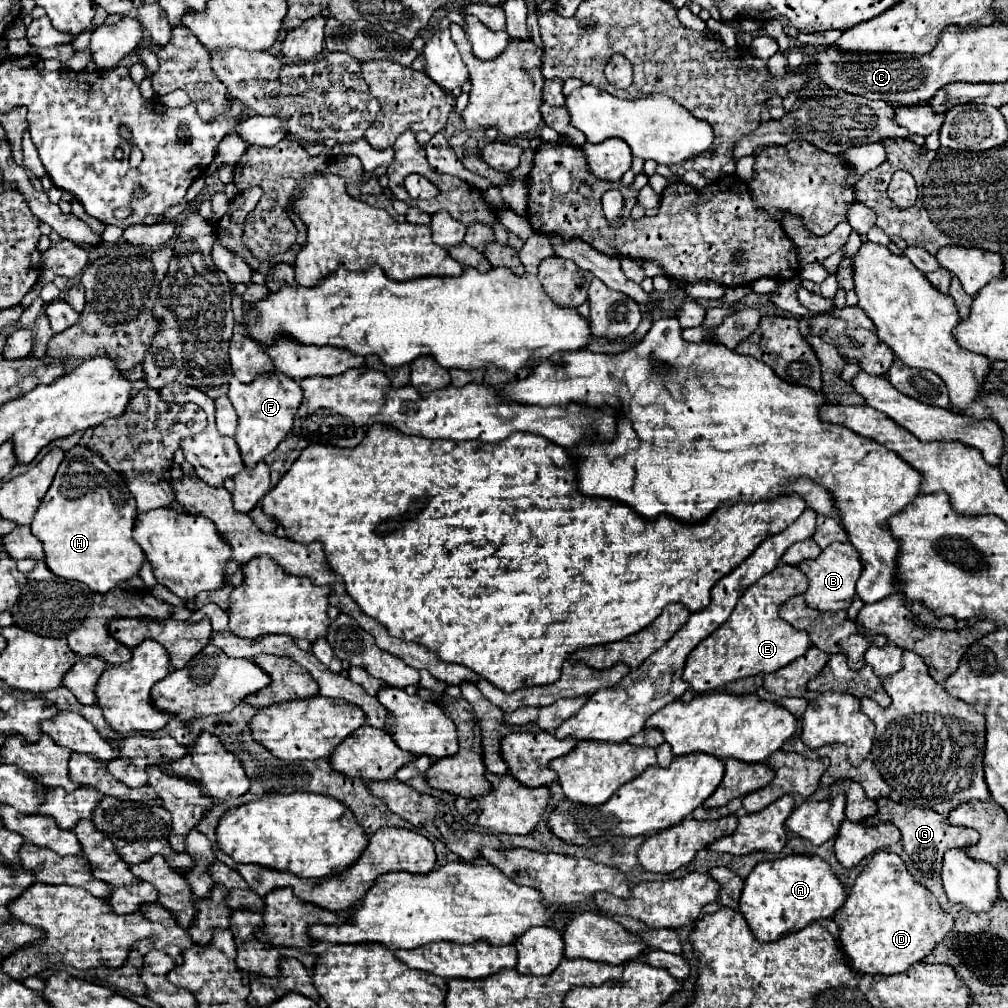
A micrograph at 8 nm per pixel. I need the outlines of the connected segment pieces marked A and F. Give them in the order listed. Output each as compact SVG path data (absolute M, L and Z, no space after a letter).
M788 855L776 861L760 861L744 881L740 913L758 941L778 941L806 925L832 917L844 903L846 891L830 865L820 857Z
M262 373L252 383L240 383L238 379L232 379L228 397L238 413L236 443L242 461L246 467L254 467L290 433L292 419L302 401L302 387L298 385L298 381L294 381L292 377L284 377L282 373Z

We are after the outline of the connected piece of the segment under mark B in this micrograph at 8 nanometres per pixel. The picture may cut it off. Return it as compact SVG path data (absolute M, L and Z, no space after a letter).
M832 543L828 545L816 559L808 559L802 565L798 565L802 573L808 575L810 587L804 593L808 605L818 611L840 611L848 609L852 603L852 597L856 595L856 581L862 573L862 561L856 549L850 543Z

